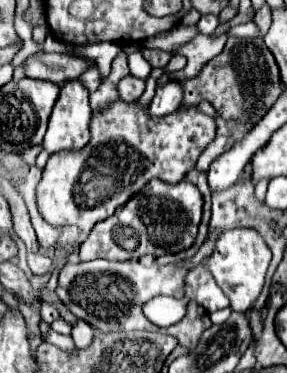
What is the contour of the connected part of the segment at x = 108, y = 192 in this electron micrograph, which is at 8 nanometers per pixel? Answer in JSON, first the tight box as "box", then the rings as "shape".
{"box":[36,100,216,232],"shape":[[[122,100],[110,104],[108,110],[102,114],[94,114],[90,122],[90,142],[80,154],[52,154],[42,180],[36,188],[36,202],[42,218],[52,226],[70,226],[76,224],[82,228],[82,232],[90,232],[92,226],[104,218],[108,218],[118,206],[128,202],[146,182],[152,178],[160,178],[166,182],[178,182],[186,176],[188,170],[194,168],[196,158],[200,156],[202,148],[214,138],[216,124],[206,114],[200,114],[196,108],[188,110],[176,110],[160,122],[152,122],[152,118],[146,116],[146,108],[140,110],[136,104],[126,104]]]}

